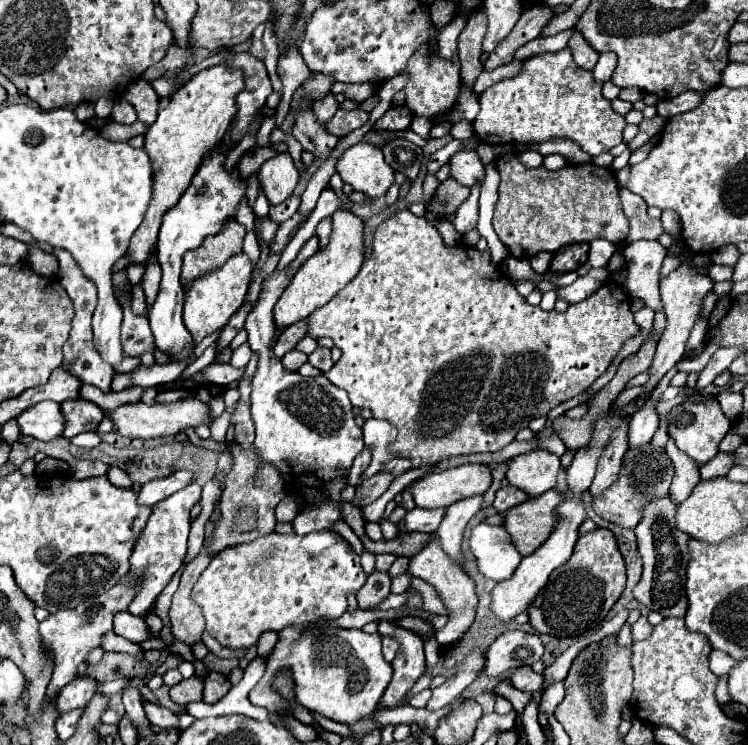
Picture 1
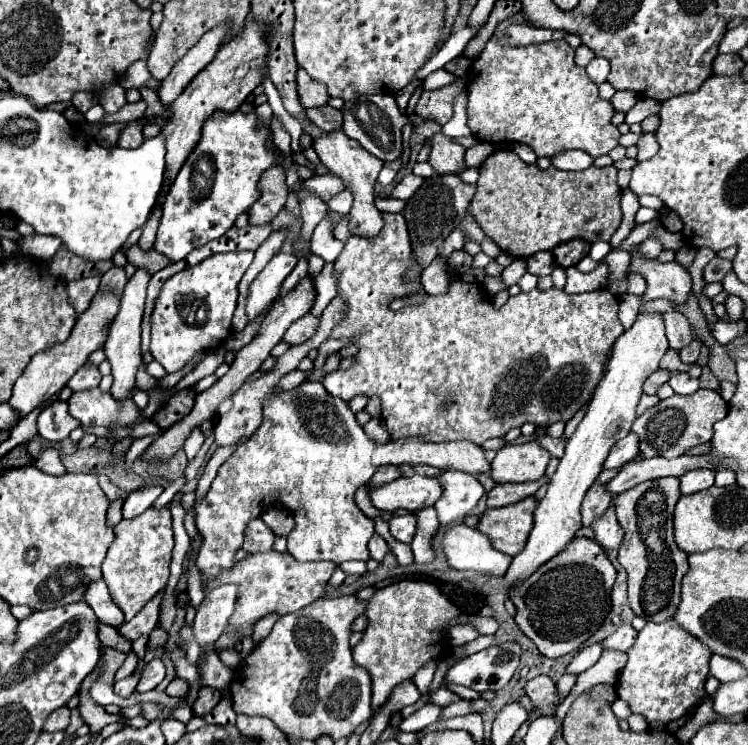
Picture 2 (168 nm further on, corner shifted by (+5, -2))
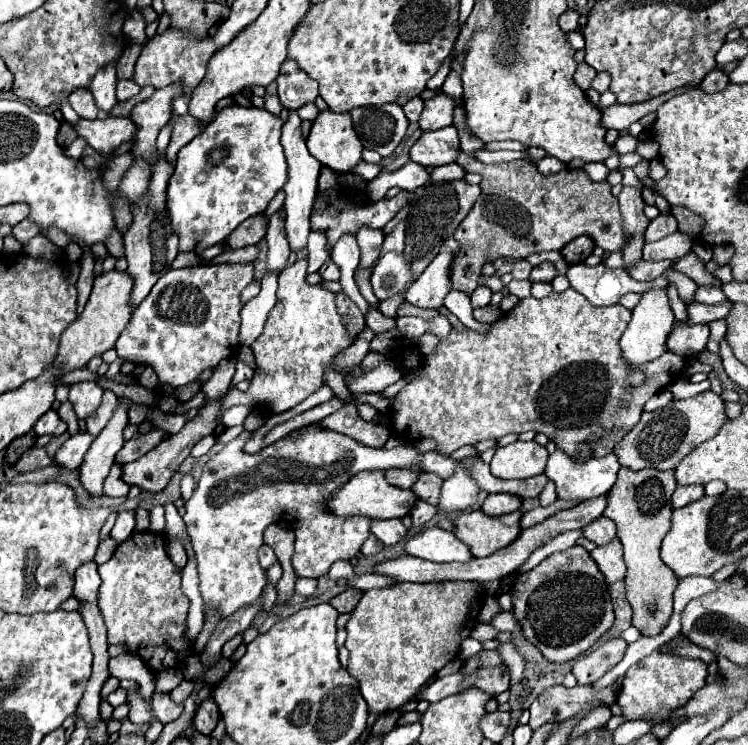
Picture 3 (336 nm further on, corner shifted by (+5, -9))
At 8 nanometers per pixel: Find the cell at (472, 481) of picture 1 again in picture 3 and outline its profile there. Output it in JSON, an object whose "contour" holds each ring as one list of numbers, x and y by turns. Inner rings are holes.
{"contour":[[374,470,374,472,358,472,348,480,344,486,336,488,332,492,330,500,324,500,324,506,342,518,352,518,352,516,364,516,368,518,404,518,412,504,416,502,416,494,412,490,402,490,386,482,384,470]]}

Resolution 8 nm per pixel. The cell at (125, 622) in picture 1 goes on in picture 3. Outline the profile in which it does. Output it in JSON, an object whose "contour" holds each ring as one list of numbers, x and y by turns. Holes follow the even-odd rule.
{"contour":[[92,562,92,564,82,564,80,568,76,568,74,596,76,596,78,600,96,602,98,586,100,586,100,576,98,576,98,572,96,572,96,562]]}

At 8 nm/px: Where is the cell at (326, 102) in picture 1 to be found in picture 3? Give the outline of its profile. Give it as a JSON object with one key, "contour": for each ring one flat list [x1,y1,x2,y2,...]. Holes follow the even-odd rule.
{"contour":[[284,60,278,82,278,98,288,110,298,110,300,106,314,102,318,96,318,84,296,64,296,60]]}

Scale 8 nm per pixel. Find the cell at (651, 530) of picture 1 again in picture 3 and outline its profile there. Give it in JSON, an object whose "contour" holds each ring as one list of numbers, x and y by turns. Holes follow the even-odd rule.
{"contour":[[620,468,616,484,608,492,608,504,604,516,618,526,618,538,624,550,624,562,628,566,626,586,628,602,632,604,634,616,632,626,640,630,642,636,660,634,672,616,672,594,676,590,674,572,660,560,660,540,670,530,672,504,670,496,676,490,674,470,630,470]]}

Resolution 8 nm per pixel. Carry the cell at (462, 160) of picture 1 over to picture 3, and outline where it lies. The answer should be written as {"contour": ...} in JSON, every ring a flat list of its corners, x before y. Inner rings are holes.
{"contour":[[454,126,422,132,418,142,410,148,410,160,422,166,444,166,456,160,460,154,458,130]]}

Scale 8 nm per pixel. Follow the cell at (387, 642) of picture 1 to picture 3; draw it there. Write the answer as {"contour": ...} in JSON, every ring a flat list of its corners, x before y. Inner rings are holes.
{"contour":[[394,582,386,588,366,590,346,624,346,648,350,652,348,672,358,680,358,688,376,714,396,710,416,696,416,692,450,660,456,658,460,642,470,636,478,622,480,588,474,582]]}

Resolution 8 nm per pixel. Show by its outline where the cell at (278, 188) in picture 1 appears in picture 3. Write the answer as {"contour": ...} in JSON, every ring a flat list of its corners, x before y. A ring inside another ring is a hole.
{"contour":[[254,216,252,220,244,220,244,224,240,224,240,228,236,228,236,232,232,232,232,236,228,236,228,240,224,240,226,250,236,250,236,248,244,248,244,246,252,246,258,244,268,228,268,218]]}

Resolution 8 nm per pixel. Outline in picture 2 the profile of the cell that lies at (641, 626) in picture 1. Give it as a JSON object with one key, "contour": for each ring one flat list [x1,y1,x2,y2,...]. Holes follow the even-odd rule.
{"contour":[[622,625,608,639,604,639,604,649,628,651,634,645,636,637,638,637,638,631,632,625]]}

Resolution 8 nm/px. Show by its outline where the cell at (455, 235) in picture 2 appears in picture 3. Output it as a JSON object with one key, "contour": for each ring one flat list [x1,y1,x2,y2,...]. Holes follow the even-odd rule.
{"contour":[[440,252,430,266,416,278,416,282,408,288,404,300,420,306,420,308,434,308,438,310,446,298,446,294,452,290,450,286,450,264,452,264,450,252]]}

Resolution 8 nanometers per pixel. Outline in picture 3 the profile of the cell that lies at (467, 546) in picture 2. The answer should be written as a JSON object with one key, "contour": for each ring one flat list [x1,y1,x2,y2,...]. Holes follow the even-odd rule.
{"contour":[[438,526,416,532,412,538,404,540,404,552,430,562,468,562,472,558,466,544,462,544,450,530]]}

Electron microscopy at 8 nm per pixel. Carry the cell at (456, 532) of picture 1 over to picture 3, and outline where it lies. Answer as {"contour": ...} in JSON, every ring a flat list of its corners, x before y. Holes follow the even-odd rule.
{"contour":[[468,456,462,462,458,462,452,476,448,476,444,480,438,508,446,510,446,512,460,512,460,510,470,508,476,502,478,486,476,486,476,482,472,478,474,458,476,456]]}

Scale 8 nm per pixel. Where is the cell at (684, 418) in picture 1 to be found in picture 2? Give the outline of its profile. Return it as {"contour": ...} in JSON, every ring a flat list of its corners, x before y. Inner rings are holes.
{"contour":[[698,389,696,393,686,397,672,395,670,399,660,401,656,407,652,407,634,421,632,431,640,437,640,451,644,457,676,457,700,443,708,443,714,435,714,423,720,421,726,413,728,403,720,397,720,393,710,389]]}

